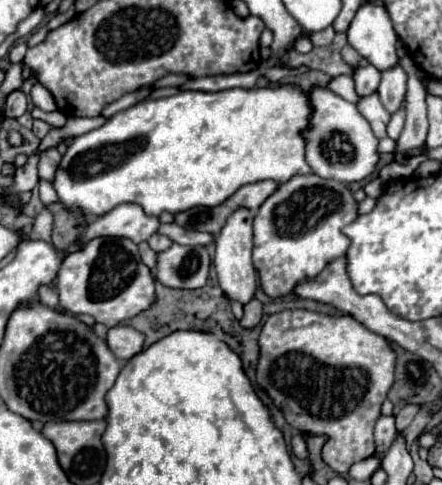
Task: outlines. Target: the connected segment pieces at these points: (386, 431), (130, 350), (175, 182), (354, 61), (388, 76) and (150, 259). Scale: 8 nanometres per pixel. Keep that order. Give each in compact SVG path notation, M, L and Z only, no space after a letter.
M380 416L374 428L374 438L376 438L376 458L382 458L386 450L390 448L392 440L396 436L396 426L394 426L394 416Z
M112 326L108 328L106 342L118 360L130 360L142 350L144 334L140 334L132 326Z
M296 84L262 86L262 88L252 88L252 90L236 88L236 90L222 90L222 92L212 92L212 94L186 90L186 92L178 92L170 98L140 102L136 106L130 106L124 112L114 114L102 128L74 138L74 142L68 146L68 152L64 154L64 158L56 170L54 188L56 188L62 204L66 204L70 210L80 210L84 216L106 214L108 210L112 210L114 206L124 204L124 202L140 204L144 208L144 212L150 216L158 216L164 210L176 214L176 212L184 212L184 210L194 208L194 206L210 206L212 208L212 206L218 206L224 200L228 200L244 184L252 184L252 182L260 182L260 180L286 182L296 174L308 174L310 166L304 160L304 136L302 136L302 132L308 130L308 118L312 118L312 102L308 102L308 92Z
M346 44L346 46L342 48L342 58L344 58L344 62L346 62L348 66L352 66L352 68L360 68L360 66L366 66L366 64L368 64L368 60L366 60L366 58L360 58L360 54L356 54L356 50L352 50L350 44Z
M398 64L392 66L392 70L382 72L378 96L390 114L394 114L400 108L406 96L406 72Z
M140 242L140 244L138 244L138 250L140 250L140 256L142 256L142 262L154 272L154 270L156 270L156 252L150 250L146 242Z

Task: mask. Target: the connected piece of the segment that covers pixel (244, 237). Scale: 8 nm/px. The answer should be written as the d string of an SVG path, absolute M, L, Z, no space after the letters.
M246 208L236 210L228 222L224 224L224 228L220 230L220 234L216 236L216 256L214 256L214 266L216 266L216 274L218 274L218 282L220 288L228 294L228 298L244 304L250 302L256 294L256 270L252 266L252 212Z

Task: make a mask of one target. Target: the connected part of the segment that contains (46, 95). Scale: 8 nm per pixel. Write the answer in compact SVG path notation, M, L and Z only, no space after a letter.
M36 84L36 86L32 88L30 96L32 96L34 106L38 106L40 110L44 110L44 112L54 112L54 110L56 110L56 102L54 102L52 94L50 94L42 84Z

